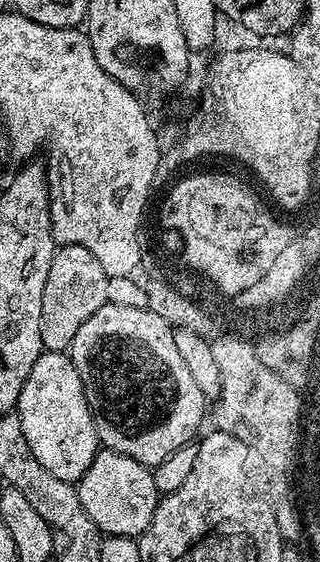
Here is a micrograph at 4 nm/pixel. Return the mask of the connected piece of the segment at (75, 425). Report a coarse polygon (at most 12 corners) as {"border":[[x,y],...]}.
{"border":[[44,352],[16,413],[52,476],[77,484],[100,443],[69,353]]}

